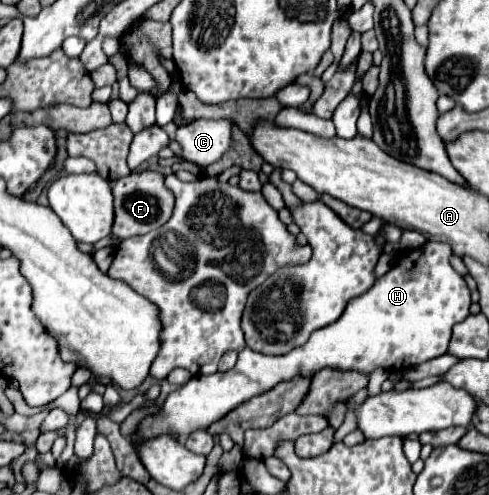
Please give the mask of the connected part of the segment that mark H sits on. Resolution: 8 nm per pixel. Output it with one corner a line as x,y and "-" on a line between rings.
427,241
423,247
403,253
403,259
399,259
387,275
379,277
367,293
353,297
343,315
335,323
315,331
303,347
297,347
281,357
263,355
245,347
231,371
191,377
181,389
169,393
161,413
145,417
137,433
131,435
131,441
163,433
189,437
193,431
207,429
213,421
221,419
237,405
273,389
277,383
287,381
297,373
313,375
325,367
371,373
377,365
387,371
399,371
447,353
451,329
457,321
463,321
469,315
471,305
469,287
451,267
449,257
451,247
441,241

